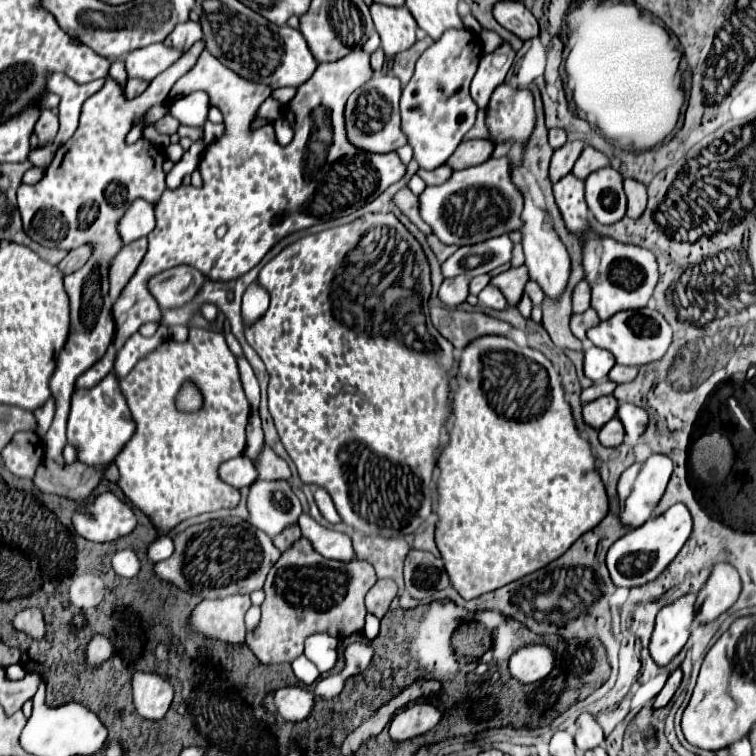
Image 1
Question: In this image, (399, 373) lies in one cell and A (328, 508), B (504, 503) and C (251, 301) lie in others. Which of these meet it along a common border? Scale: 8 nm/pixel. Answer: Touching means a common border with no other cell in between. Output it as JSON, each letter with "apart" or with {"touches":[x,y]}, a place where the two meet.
{"A":{"touches":[332,500]},"B":{"touches":[436,484]},"C":{"touches":[268,302]}}

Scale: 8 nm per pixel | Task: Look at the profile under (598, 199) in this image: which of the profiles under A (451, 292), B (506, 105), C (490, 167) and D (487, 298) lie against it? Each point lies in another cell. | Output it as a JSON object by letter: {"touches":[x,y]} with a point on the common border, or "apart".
{"A":"apart","B":"apart","C":"apart","D":"apart"}

